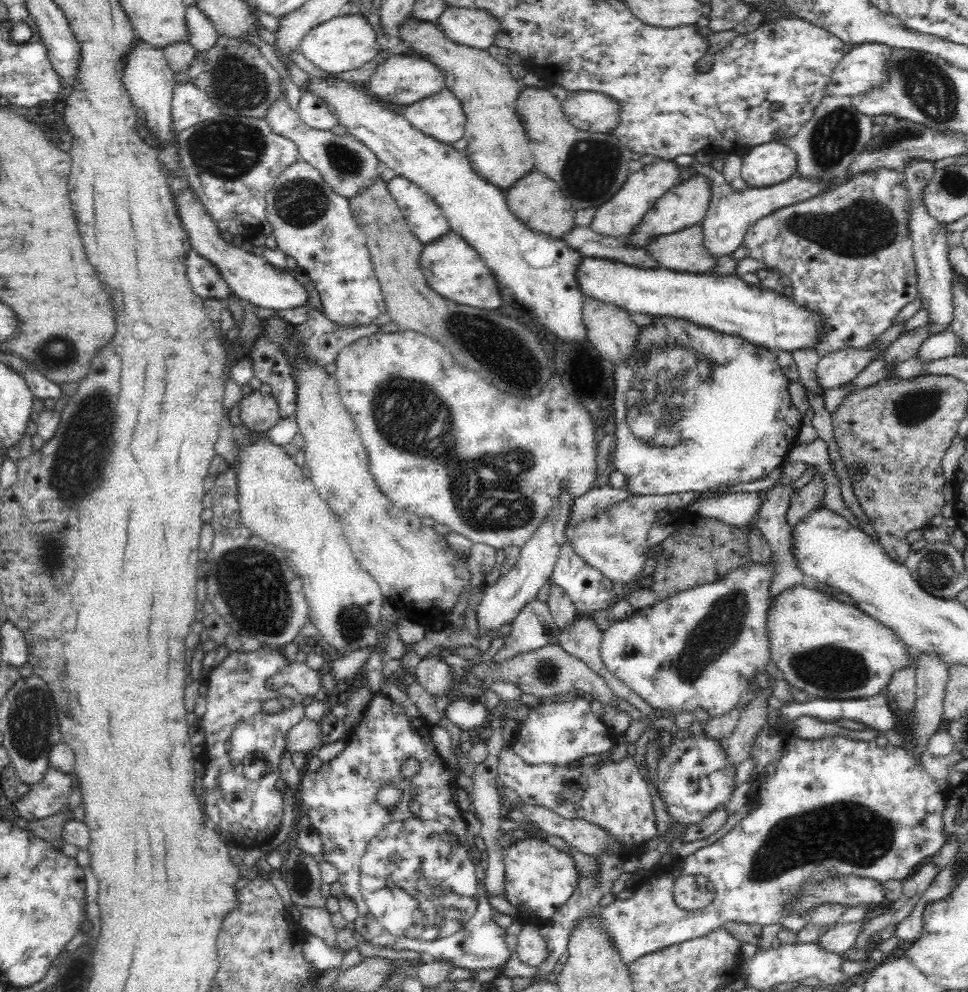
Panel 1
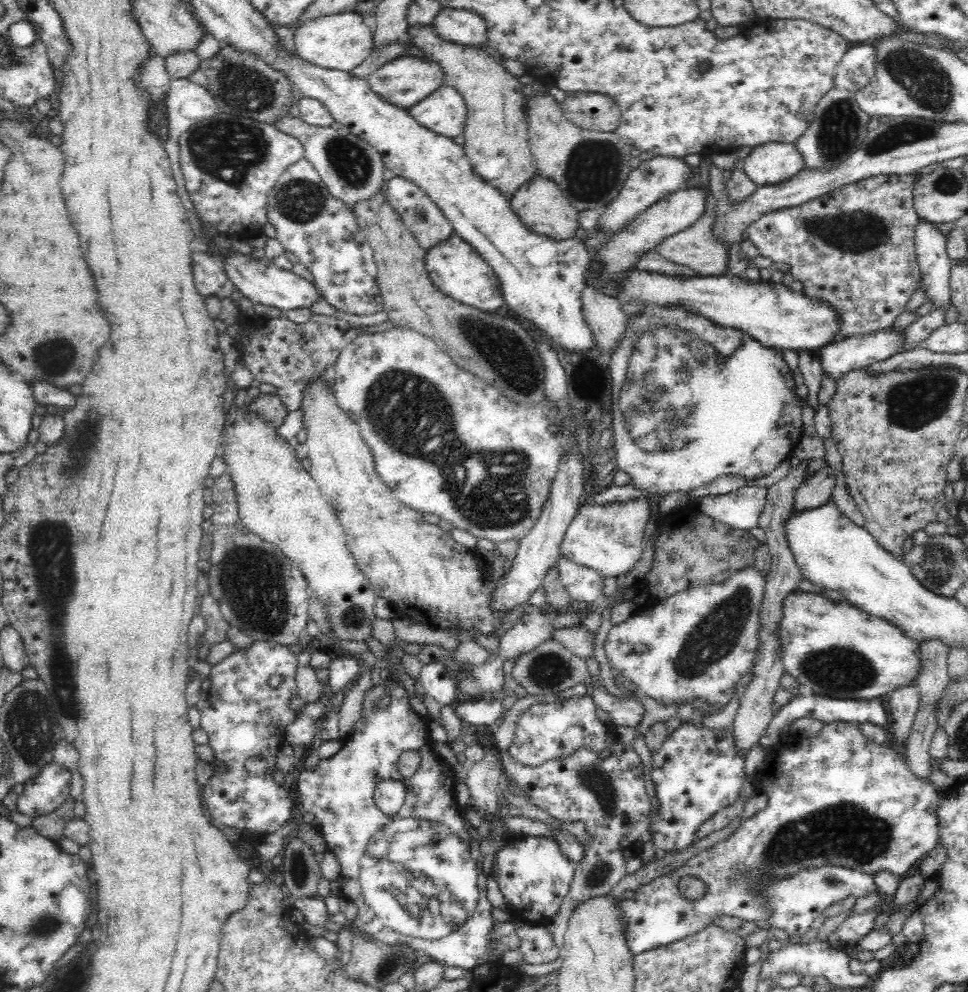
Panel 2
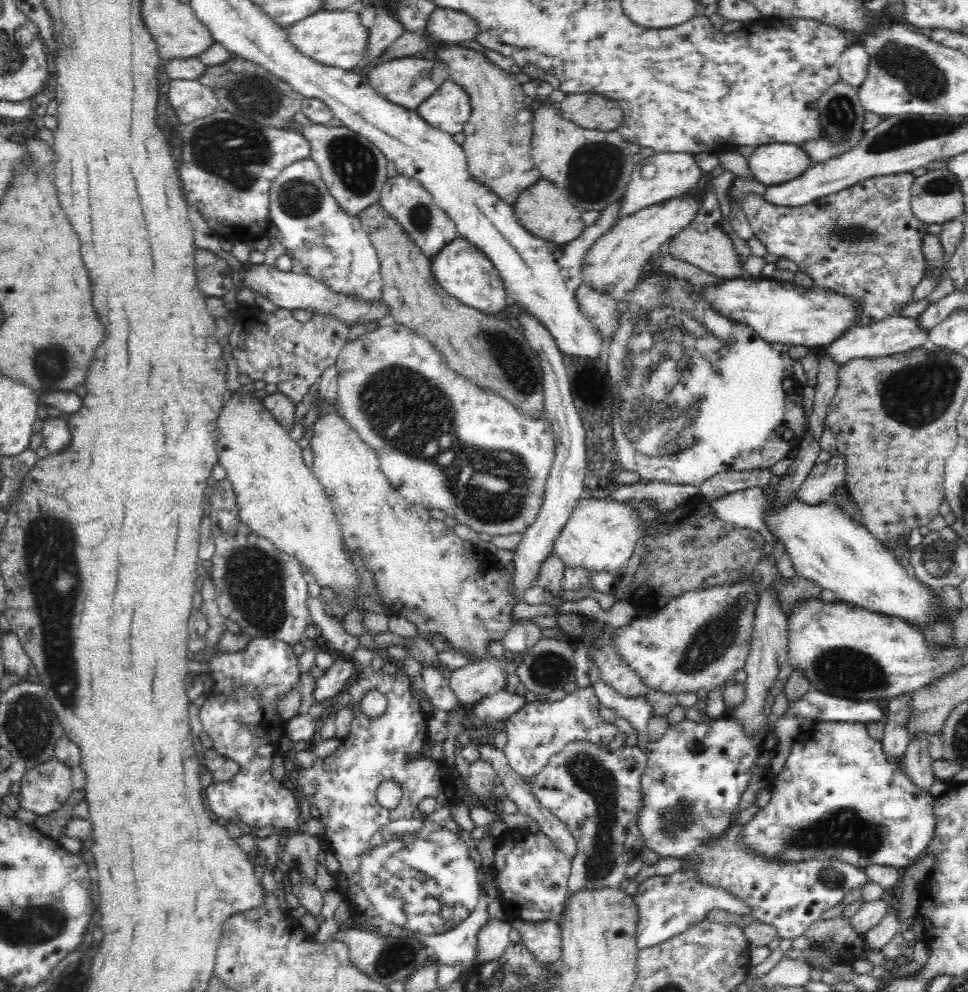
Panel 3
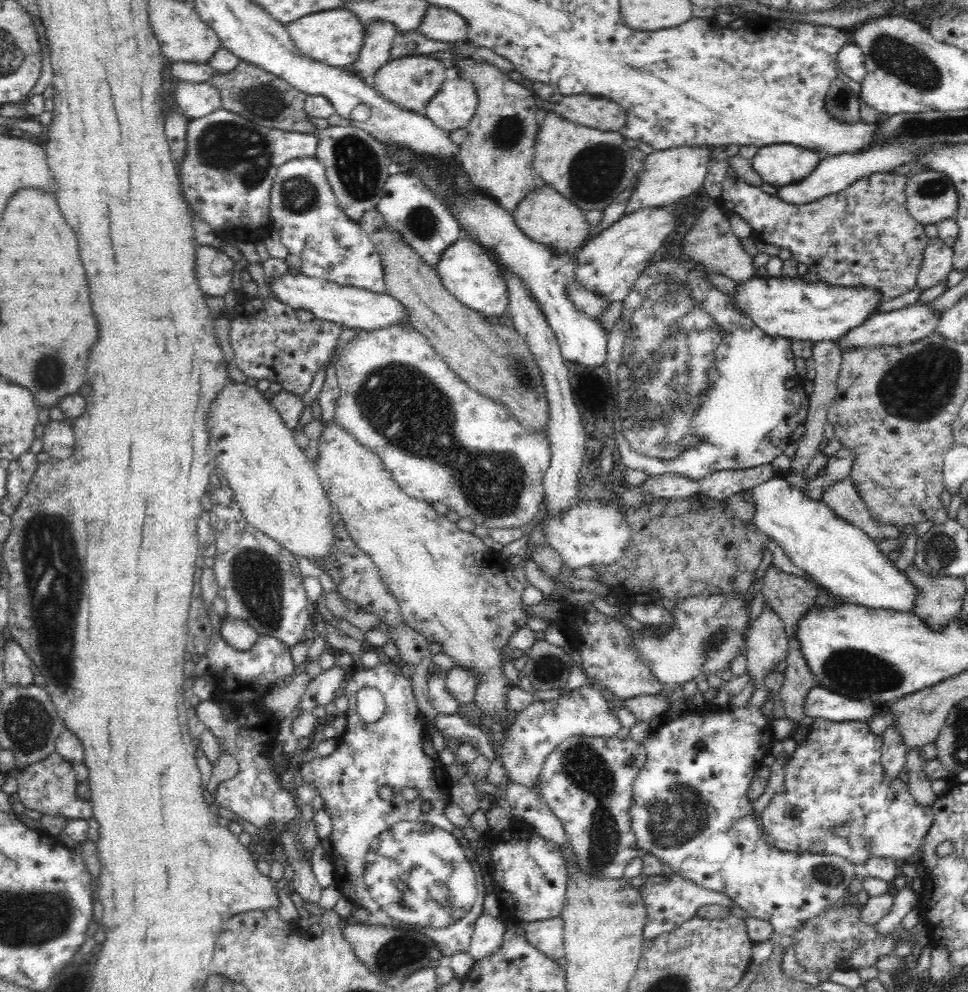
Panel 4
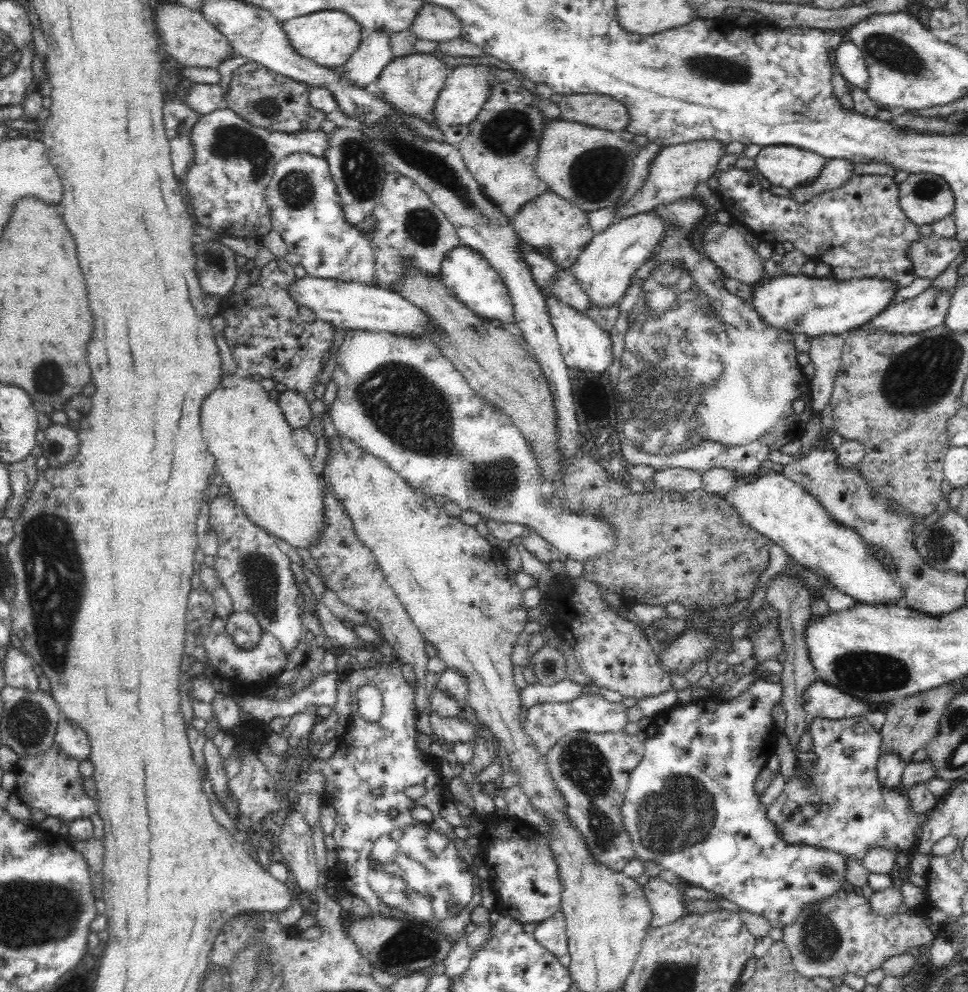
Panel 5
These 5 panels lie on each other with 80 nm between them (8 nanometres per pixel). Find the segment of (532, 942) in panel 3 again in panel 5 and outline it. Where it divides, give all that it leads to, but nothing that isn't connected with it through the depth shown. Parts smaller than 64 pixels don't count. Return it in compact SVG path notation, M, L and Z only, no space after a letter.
M560 911L543 922L536 923L532 934L537 944L546 948L556 959L568 953L565 916Z

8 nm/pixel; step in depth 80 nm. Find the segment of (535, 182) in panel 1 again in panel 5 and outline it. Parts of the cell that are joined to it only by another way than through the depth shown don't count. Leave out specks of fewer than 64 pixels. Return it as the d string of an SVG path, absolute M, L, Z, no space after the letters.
M550 189L522 204L510 223L521 240L546 256L555 257L560 268L570 268L596 234L590 228L586 212Z

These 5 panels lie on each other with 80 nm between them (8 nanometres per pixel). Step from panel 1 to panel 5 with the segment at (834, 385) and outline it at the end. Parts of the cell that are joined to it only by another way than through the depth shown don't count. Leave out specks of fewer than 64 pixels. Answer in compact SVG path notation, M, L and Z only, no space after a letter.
M925 289L913 299L898 304L888 304L862 327L864 331L882 331L890 335L917 335L944 322L951 298L950 291Z

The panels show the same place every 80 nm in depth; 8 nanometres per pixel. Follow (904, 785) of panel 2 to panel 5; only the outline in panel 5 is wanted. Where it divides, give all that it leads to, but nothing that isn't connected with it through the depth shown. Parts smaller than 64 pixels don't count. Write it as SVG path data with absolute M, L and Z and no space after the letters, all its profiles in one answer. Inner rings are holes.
M865 716L826 720L818 717L810 720L808 731L812 737L812 748L808 752L815 754L813 762L794 764L790 778L785 787L771 805L766 807L766 817L774 823L778 835L789 845L806 845L832 851L846 858L862 862L870 849L884 849L898 854L907 854L915 847L918 834L929 818L929 811L911 810L909 797L902 787L888 788L877 779L877 762L881 755L882 735ZM650 877L647 883L641 886L653 915L649 930L676 924L680 918L690 913L686 911L686 904L695 904L698 901L715 902L723 899L718 894L696 884L686 883L681 879L680 883L683 883L682 887L668 883L660 877Z

